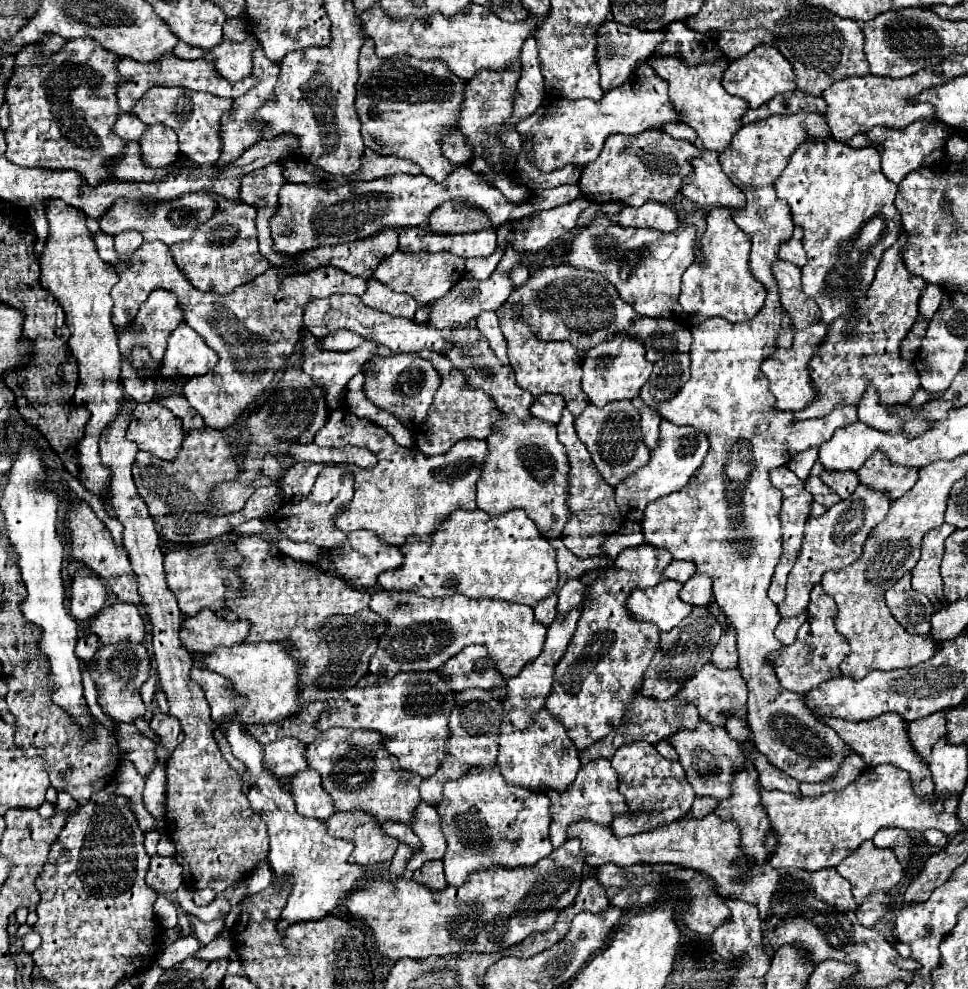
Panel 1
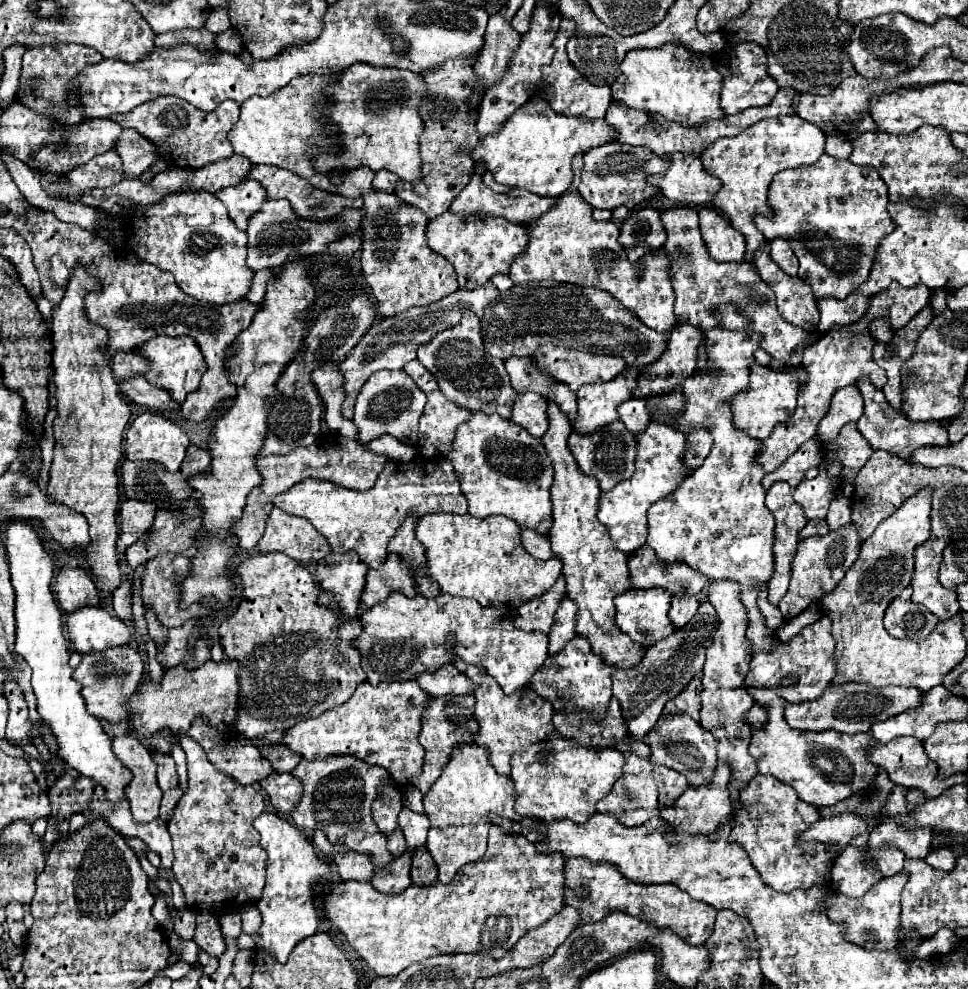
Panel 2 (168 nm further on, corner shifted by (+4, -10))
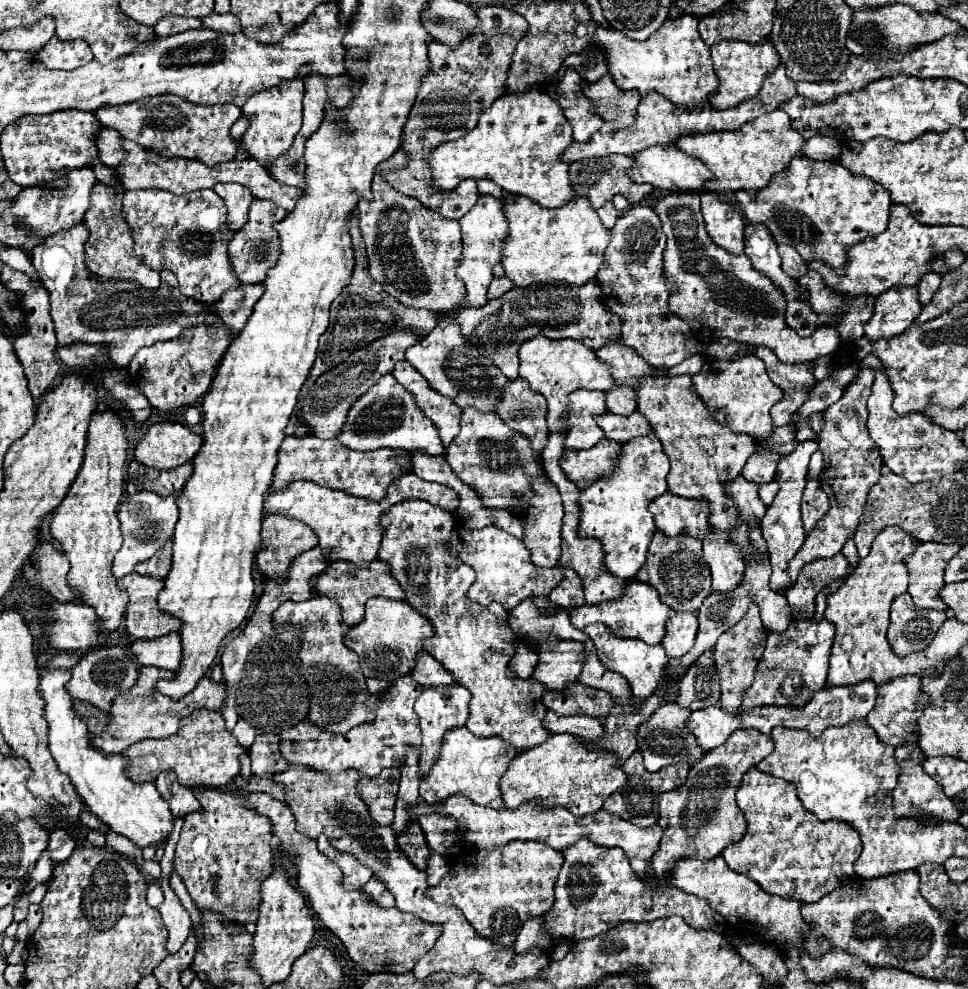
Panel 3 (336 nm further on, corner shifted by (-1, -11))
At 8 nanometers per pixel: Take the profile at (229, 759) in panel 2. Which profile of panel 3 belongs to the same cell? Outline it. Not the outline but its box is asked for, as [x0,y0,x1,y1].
[122,709,246,787]

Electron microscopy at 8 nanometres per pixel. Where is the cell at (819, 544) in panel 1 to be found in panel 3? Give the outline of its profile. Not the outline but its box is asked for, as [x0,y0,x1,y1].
[786,553,850,619]

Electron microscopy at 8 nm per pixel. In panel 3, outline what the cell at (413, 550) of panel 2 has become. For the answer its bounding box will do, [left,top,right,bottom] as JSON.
[378,499,550,751]

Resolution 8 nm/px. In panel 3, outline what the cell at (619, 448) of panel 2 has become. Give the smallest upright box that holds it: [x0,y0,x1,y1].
[560,439,620,489]

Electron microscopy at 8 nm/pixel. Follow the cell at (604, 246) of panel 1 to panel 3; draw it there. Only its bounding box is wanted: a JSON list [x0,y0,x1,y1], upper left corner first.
[500,195,610,287]

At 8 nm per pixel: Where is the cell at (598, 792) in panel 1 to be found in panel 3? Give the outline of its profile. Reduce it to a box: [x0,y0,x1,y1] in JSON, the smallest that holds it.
[500,733,626,817]

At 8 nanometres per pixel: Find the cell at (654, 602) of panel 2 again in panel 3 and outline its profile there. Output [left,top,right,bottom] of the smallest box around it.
[568,579,670,645]

